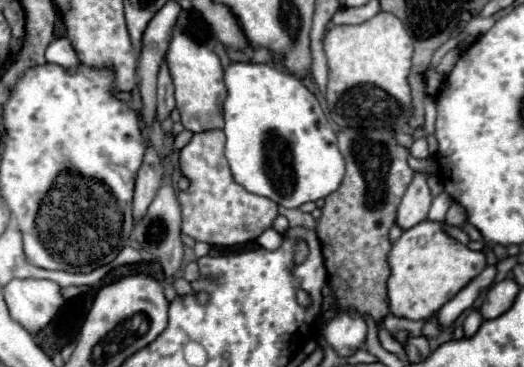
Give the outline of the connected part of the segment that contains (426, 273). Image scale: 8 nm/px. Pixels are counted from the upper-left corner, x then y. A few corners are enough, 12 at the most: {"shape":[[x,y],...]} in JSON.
{"shape":[[429,220],[393,242],[389,314],[429,320],[487,266]]}

